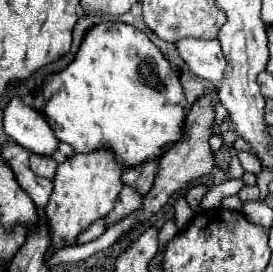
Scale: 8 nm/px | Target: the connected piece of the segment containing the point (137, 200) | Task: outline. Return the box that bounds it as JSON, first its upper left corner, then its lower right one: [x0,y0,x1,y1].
[105,187,143,225]

